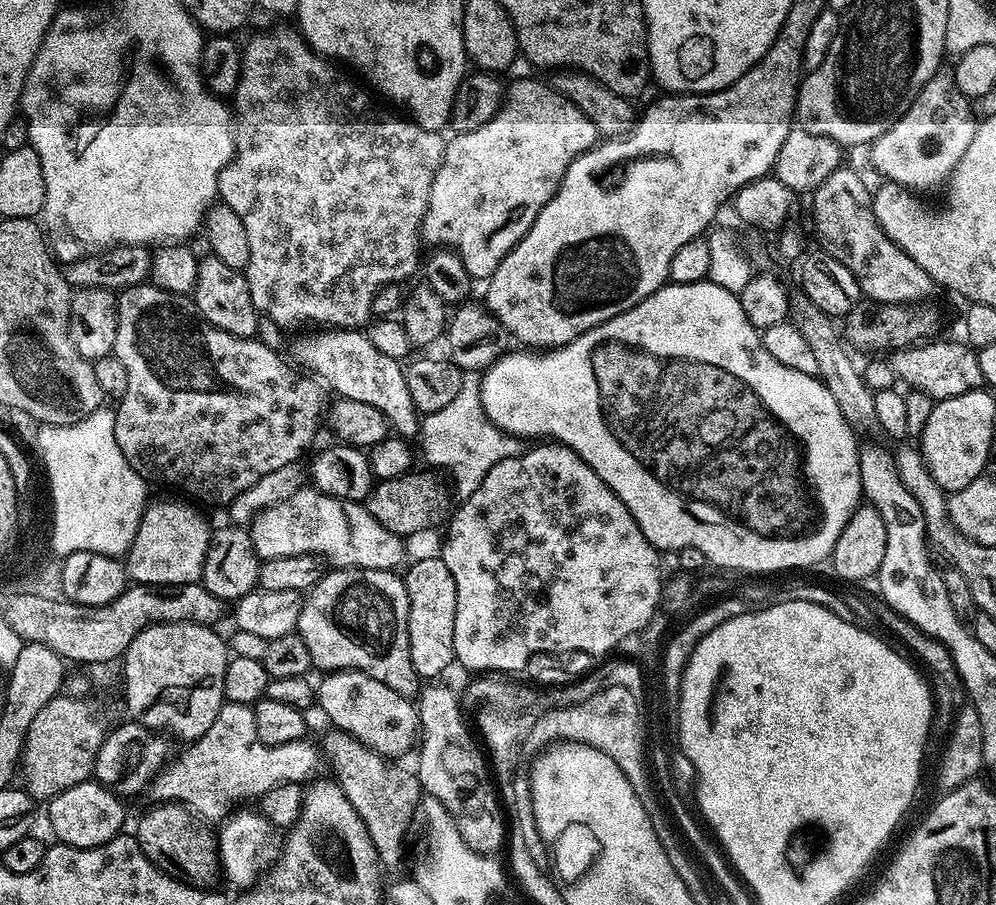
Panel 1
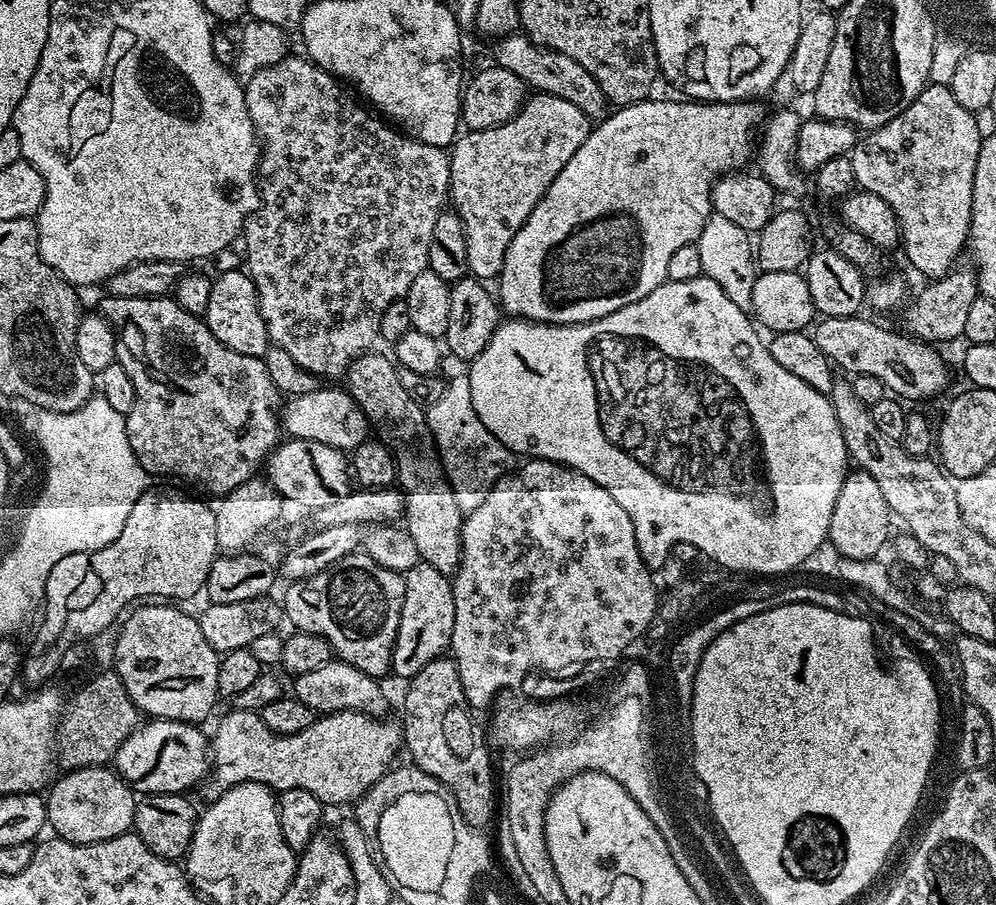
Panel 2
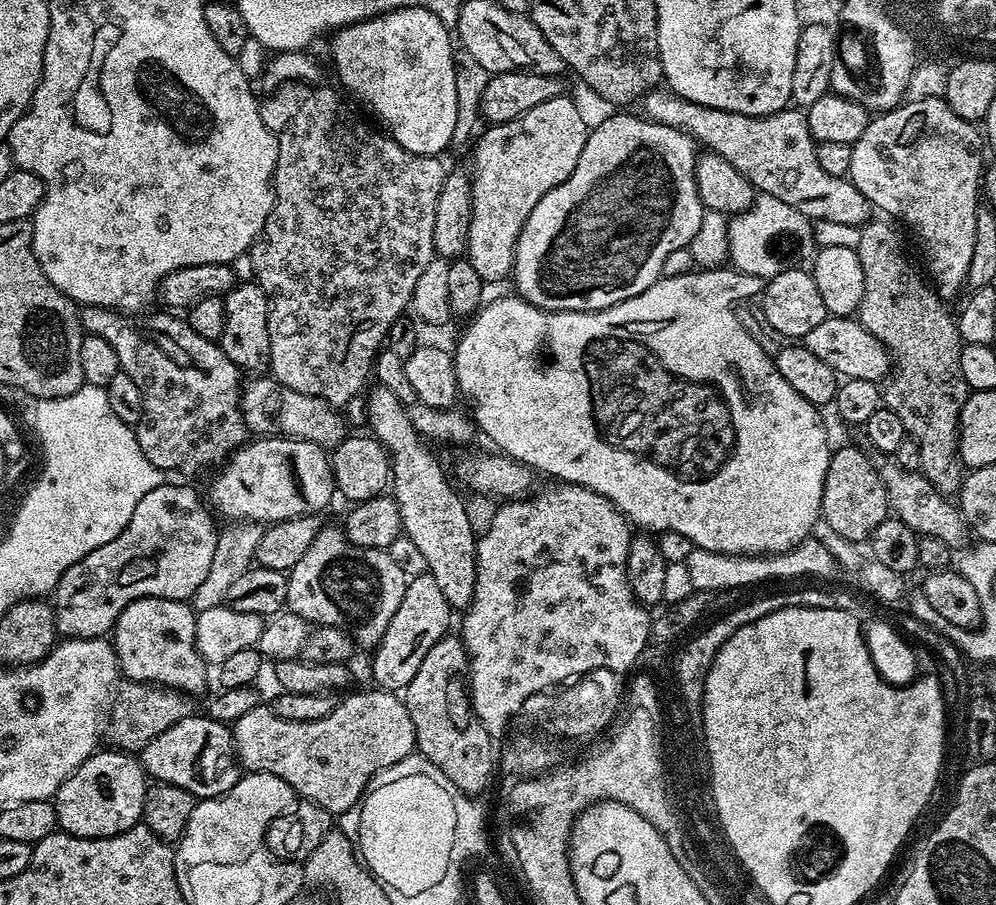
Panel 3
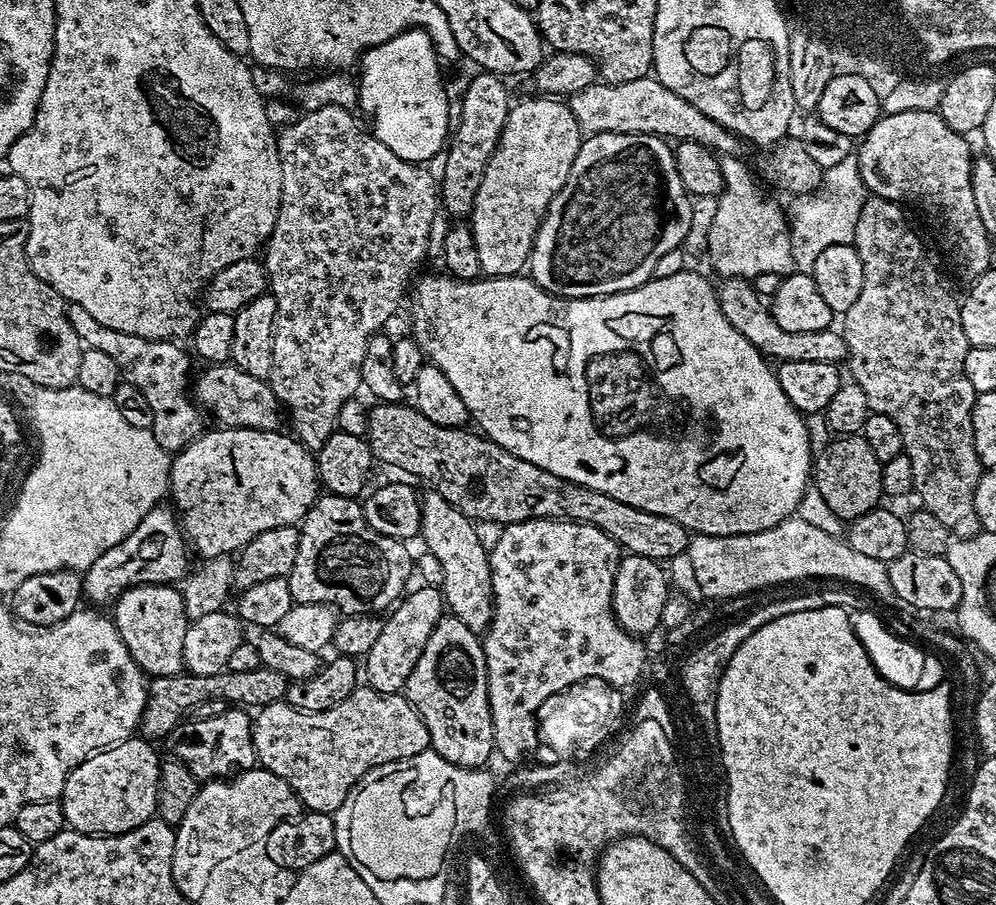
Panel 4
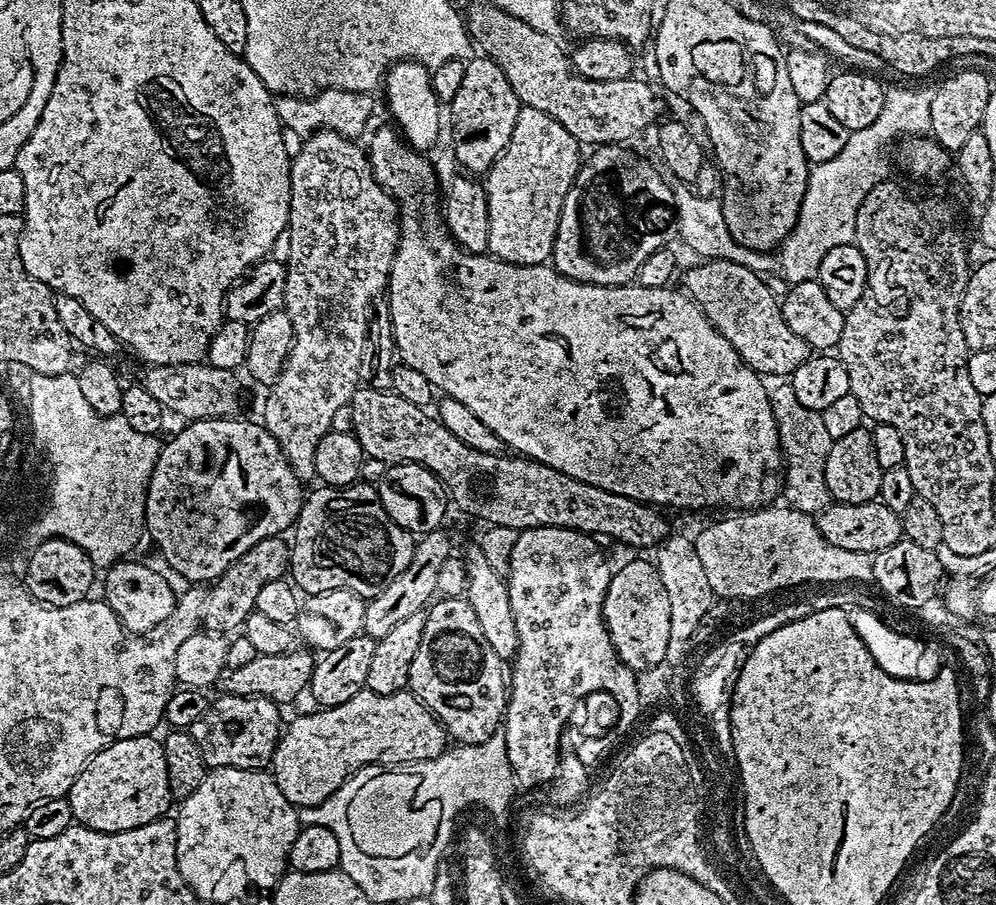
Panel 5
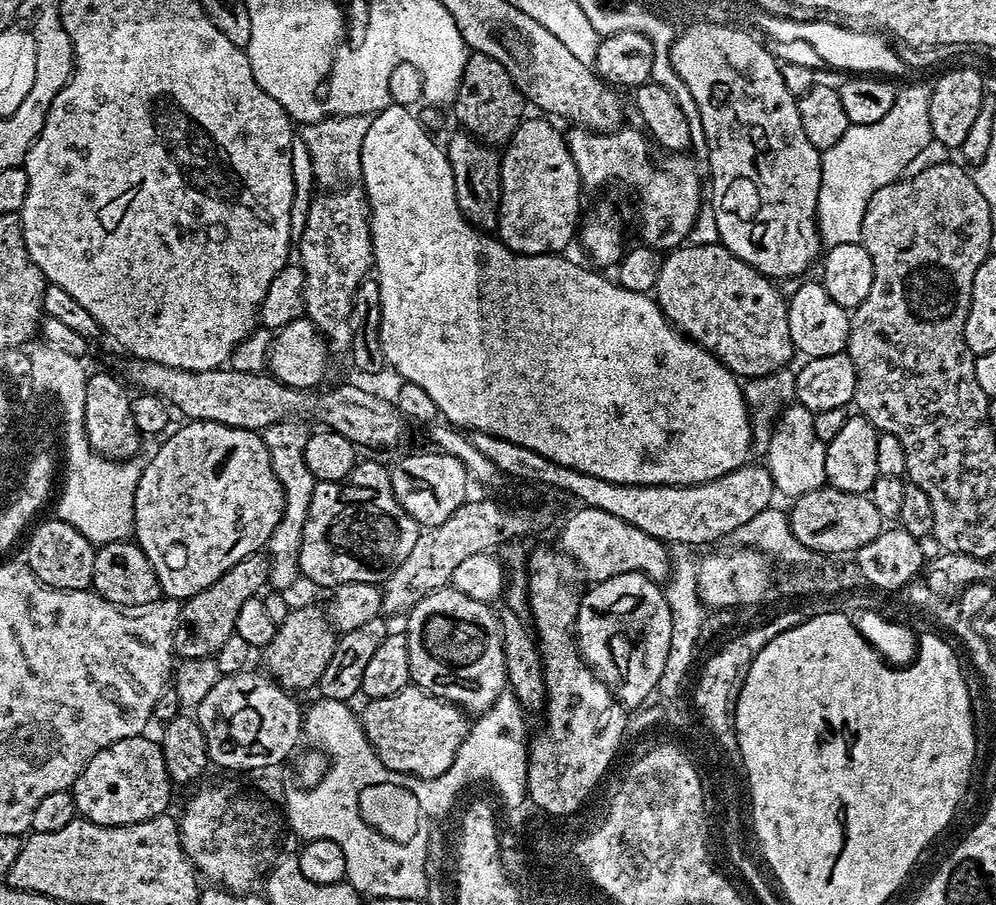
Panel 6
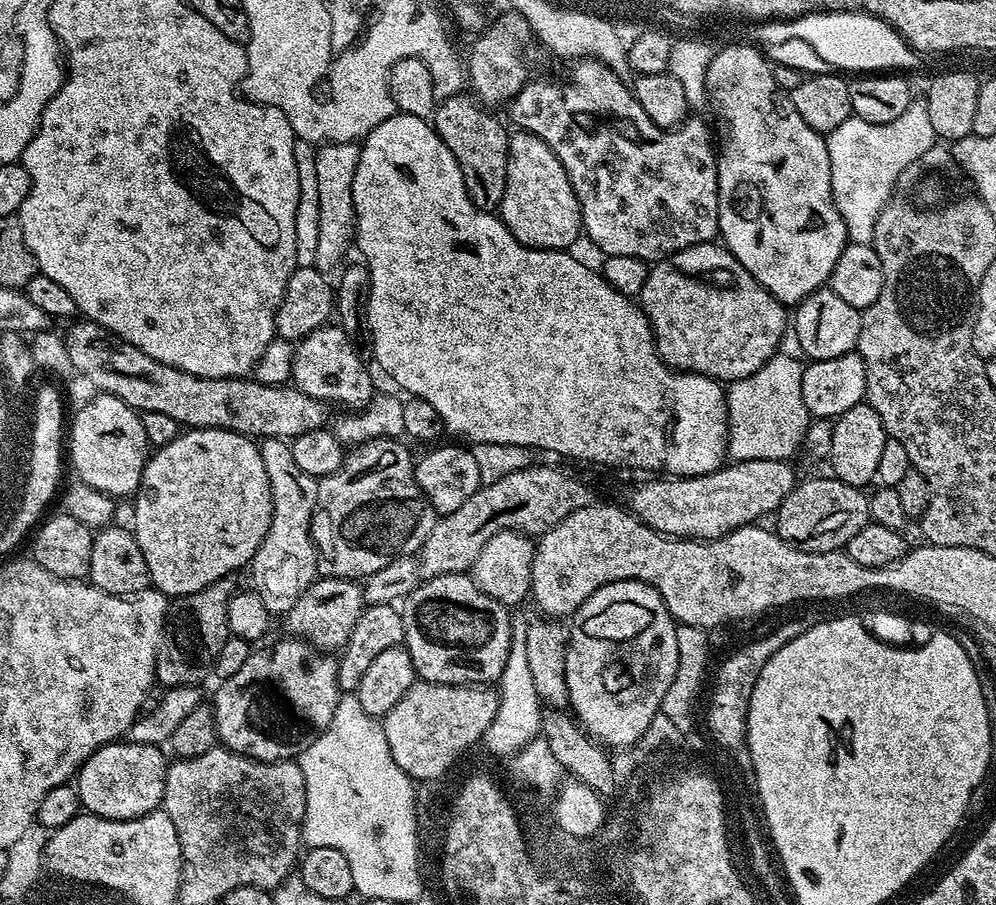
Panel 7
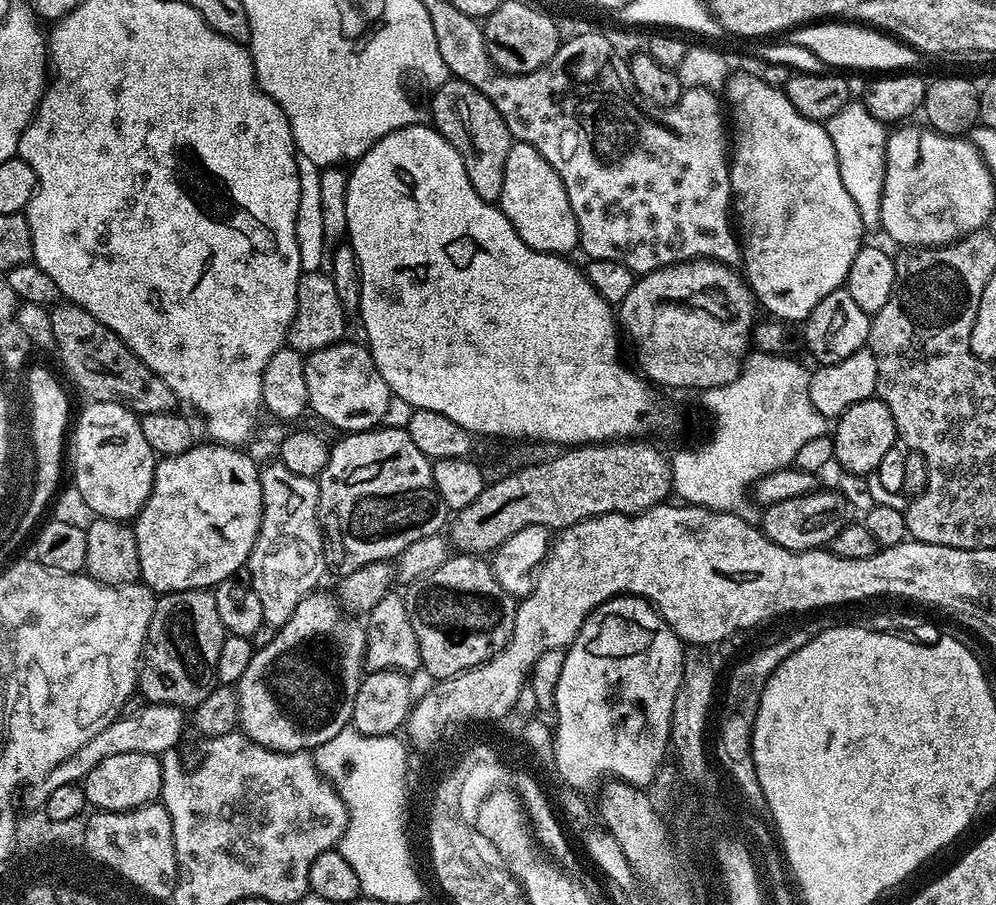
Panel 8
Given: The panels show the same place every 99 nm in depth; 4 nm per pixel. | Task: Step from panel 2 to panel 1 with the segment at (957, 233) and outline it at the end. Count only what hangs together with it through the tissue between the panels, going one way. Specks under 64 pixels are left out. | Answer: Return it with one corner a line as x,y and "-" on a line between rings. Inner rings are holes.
941,68
931,76
930,82
919,92
918,98
884,135
874,140
869,147
870,162
873,168
889,183
898,184
904,189
932,190
951,179
960,163
962,155
966,154
972,138
975,136
978,118
975,118
971,101
958,90
955,73
947,68

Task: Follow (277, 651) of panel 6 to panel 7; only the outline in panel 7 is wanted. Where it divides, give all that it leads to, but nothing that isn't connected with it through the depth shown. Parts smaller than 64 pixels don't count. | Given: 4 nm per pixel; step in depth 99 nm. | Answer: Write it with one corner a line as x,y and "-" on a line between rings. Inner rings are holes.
326,576
313,580
283,620
293,637
303,638
321,652
332,654
343,649
365,607
364,590
357,581

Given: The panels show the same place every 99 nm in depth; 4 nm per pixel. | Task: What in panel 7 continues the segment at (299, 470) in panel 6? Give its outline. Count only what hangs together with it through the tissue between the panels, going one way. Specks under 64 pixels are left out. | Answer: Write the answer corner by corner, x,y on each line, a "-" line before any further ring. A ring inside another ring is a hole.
261,439
258,447
262,454
262,466
266,466
266,478
270,482
272,521
251,558
250,569
257,584
254,591
262,598
268,613
287,614
318,576
318,553
312,540
312,515
318,498
318,480
294,462
289,441

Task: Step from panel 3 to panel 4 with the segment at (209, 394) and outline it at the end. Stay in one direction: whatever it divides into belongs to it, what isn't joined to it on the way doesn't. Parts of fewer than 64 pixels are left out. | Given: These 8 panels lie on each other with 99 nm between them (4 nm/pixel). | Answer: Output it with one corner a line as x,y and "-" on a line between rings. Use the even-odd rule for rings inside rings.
68,304
67,309
68,321
70,326
74,326
74,334
78,334
81,345
110,354
118,366
123,383
133,384
142,390
150,406
152,433
162,450
169,454
181,452
191,440
202,435
206,428
200,421
202,412
188,393
188,371
192,368
193,357
187,351
184,353
179,343
171,340
147,340
134,334
115,332
110,330
110,326
102,326
102,322
95,320
82,306

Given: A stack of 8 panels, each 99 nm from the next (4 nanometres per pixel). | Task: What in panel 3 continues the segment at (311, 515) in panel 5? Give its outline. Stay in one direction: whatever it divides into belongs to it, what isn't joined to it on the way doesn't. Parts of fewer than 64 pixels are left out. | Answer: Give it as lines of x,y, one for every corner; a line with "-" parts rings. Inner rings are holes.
339,527
320,528
310,542
306,554
298,558
298,562
287,573
288,599
287,611
301,616
309,625
334,626
350,630
350,635
357,645
367,650
375,649
380,639
386,634
386,626
390,626
390,618
394,618
394,610
398,610
398,602
402,602
402,594
406,590
409,577
394,562
388,551
382,548
359,548
354,546

